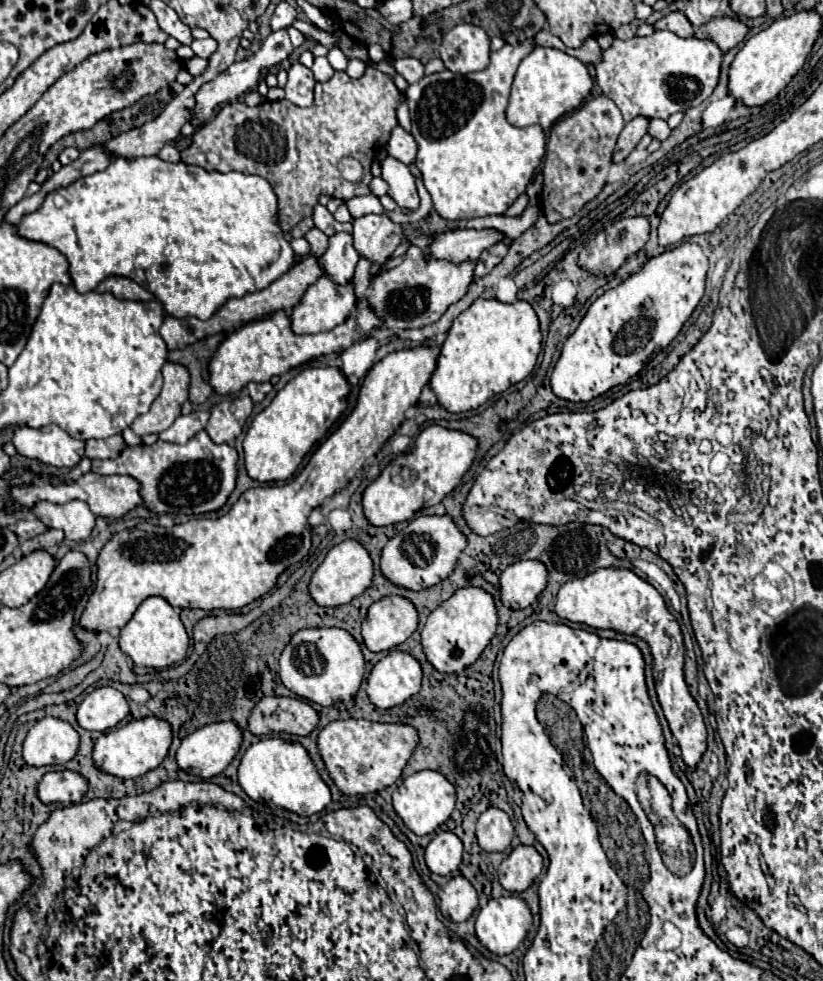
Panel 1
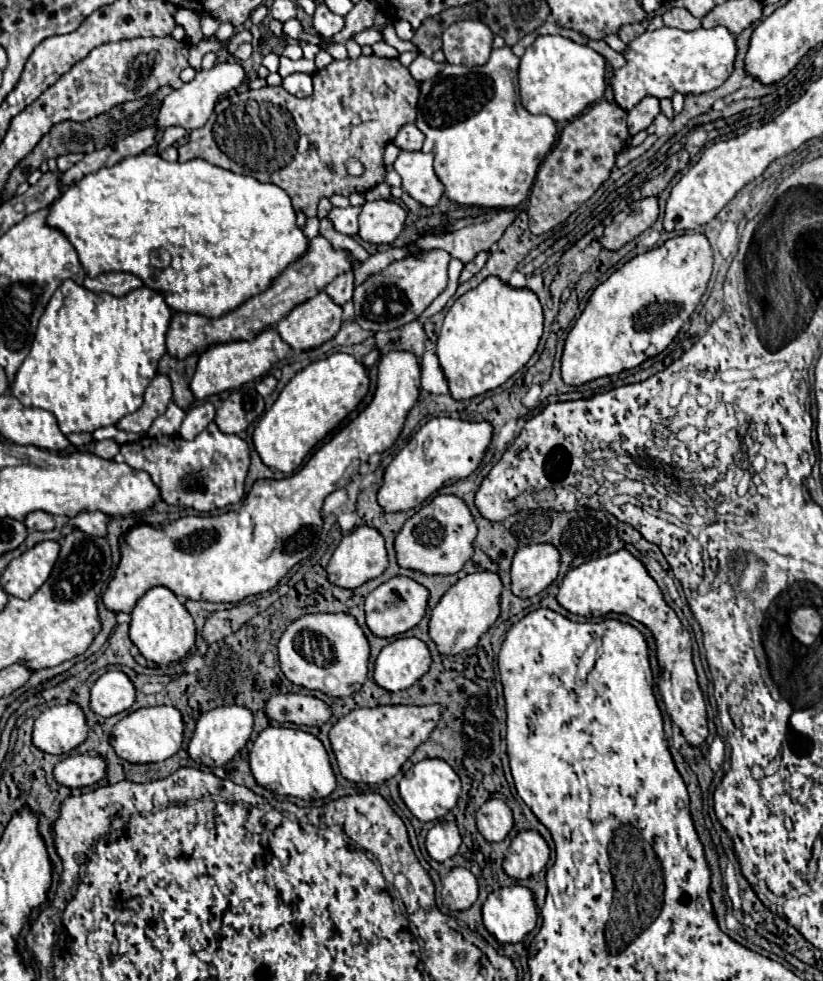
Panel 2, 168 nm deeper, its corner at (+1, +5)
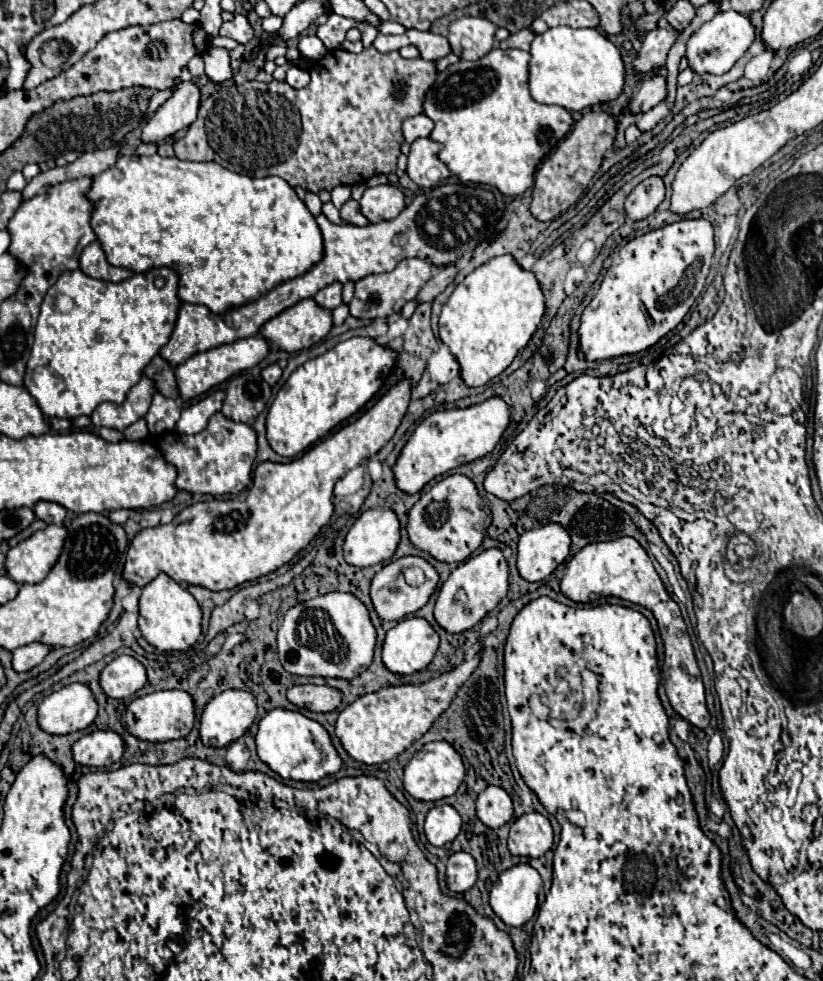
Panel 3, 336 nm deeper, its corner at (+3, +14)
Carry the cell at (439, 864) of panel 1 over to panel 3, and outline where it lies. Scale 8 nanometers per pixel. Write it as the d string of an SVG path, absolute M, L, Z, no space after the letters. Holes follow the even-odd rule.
M449 804L433 806L425 818L425 836L433 846L445 846L455 840L461 830L461 816Z

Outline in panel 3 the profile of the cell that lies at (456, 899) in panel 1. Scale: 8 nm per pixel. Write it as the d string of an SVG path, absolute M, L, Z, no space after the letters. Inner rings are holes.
M455 852L447 860L447 886L451 892L467 892L477 882L475 858L467 852Z

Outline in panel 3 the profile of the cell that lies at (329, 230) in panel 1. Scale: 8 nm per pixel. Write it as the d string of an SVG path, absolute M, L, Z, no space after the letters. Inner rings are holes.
M347 200L345 204L343 204L343 208L341 208L341 218L347 222L347 224L355 224L355 226L365 226L365 224L369 224L369 220L361 214L361 210L359 210L359 202L357 200Z

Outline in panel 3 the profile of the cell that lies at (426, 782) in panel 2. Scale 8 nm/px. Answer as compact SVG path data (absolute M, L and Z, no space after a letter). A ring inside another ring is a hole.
M429 742L425 744L413 758L411 762L405 766L405 776L403 776L403 784L405 790L417 798L417 800L425 800L425 802L435 802L447 796L453 796L459 788L459 784L465 778L465 766L461 756L457 754L457 750L449 744L449 742Z

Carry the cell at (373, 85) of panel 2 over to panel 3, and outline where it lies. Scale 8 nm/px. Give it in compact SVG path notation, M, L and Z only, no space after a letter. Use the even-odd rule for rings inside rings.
M373 46L371 48L365 48L363 52L359 54L353 54L353 52L347 52L343 48L339 50L329 50L319 62L315 62L311 66L311 82L301 88L301 90L295 90L295 88L289 88L289 84L285 82L269 82L269 84L263 84L263 82L249 82L249 88L231 88L229 84L221 84L217 86L217 90L207 98L207 102L201 102L199 106L199 116L197 120L189 126L187 134L177 140L173 144L175 148L175 156L179 160L195 160L195 162L217 162L221 164L223 168L227 170L233 170L233 172L241 172L241 174L247 174L247 176L255 176L255 178L265 178L265 176L281 176L283 180L287 180L291 186L303 186L305 190L311 190L311 192L319 192L321 188L327 188L327 190L333 190L335 186L341 186L341 184L359 184L359 182L365 182L369 180L371 176L377 176L377 174L389 174L389 172L395 172L397 170L397 158L401 154L401 144L405 142L403 134L401 134L401 124L405 118L411 118L411 116L417 116L423 112L423 100L425 100L425 94L427 90L435 84L435 78L437 78L437 66L435 62L429 62L429 60L423 60L423 58L413 58L413 60L407 60L403 58L399 52L387 52L387 54L381 54L377 52Z

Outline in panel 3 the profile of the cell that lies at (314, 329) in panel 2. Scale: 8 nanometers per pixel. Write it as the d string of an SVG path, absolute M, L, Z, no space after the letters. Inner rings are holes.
M307 298L267 320L259 334L285 352L299 352L321 342L331 326L331 312L317 308L313 298Z

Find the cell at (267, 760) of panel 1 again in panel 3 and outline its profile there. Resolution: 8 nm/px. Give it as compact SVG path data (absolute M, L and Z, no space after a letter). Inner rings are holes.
M275 708L259 722L257 740L257 754L259 758L269 764L273 772L277 772L285 780L303 780L303 782L317 782L325 776L335 774L343 762L331 742L329 732L315 720L303 716L295 710Z

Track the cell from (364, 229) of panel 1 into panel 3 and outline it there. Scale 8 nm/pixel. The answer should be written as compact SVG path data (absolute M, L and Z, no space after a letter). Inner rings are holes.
M385 184L385 186L373 186L367 188L361 198L361 212L369 222L383 222L399 216L399 212L405 208L403 192L397 186Z

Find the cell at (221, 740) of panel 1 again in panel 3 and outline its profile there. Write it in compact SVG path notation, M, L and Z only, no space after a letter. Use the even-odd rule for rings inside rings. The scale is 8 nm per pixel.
M225 690L217 694L203 710L201 740L207 746L227 746L239 740L257 716L255 696L247 690Z

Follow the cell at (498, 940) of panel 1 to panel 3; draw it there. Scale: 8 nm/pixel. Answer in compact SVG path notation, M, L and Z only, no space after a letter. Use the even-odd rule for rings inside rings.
M531 864L505 870L491 888L491 908L507 926L523 926L537 910L543 880Z

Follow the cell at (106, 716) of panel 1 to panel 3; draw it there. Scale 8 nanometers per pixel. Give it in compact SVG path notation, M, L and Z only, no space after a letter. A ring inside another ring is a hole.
M121 654L109 662L101 672L101 688L111 698L129 698L147 682L145 666L129 656Z

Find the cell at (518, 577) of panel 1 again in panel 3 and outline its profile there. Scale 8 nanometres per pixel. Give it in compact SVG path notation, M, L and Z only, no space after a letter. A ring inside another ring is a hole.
M549 522L541 528L527 530L519 538L519 574L529 582L539 582L547 578L569 556L569 546L569 532L561 524Z

